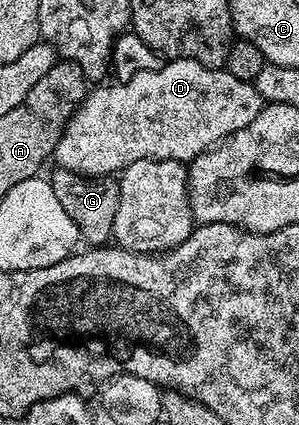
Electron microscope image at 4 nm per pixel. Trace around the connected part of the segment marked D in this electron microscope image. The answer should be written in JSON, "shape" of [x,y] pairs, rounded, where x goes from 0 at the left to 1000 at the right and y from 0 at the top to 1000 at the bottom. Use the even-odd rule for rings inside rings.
{"shape":[[[575,136],[528,165],[465,165],[438,186],[365,198],[338,195],[301,207],[224,289],[174,367],[201,395],[274,407],[284,416],[348,416],[401,409],[438,384],[465,384],[478,374],[629,384],[699,348],[739,339],[786,308],[826,299],[886,249],[843,193],[799,188],[749,160],[692,160],[659,141]]]}

